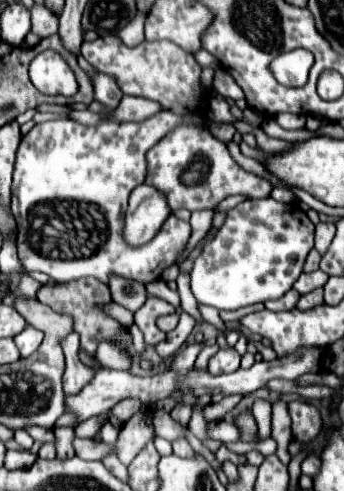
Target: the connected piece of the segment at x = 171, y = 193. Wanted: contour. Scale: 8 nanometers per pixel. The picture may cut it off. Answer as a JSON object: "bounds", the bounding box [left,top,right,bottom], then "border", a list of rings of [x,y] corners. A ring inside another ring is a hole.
{"bounds":[144,124,274,212],"border":[[[188,124],[178,126],[162,140],[158,140],[158,144],[154,144],[154,148],[150,148],[146,154],[146,164],[148,172],[144,184],[160,188],[170,204],[170,212],[176,212],[178,208],[186,208],[190,212],[214,210],[218,202],[234,194],[244,198],[268,198],[274,188],[270,180],[240,168],[232,160],[226,144],[214,138],[208,130]]]}

